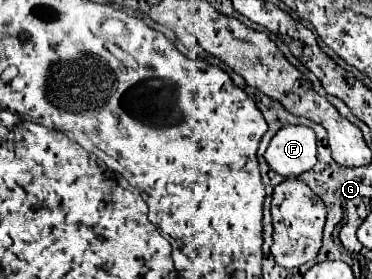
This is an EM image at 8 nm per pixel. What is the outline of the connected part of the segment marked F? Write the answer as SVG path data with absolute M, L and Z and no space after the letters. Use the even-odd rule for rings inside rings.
M282 126L266 150L266 162L280 176L298 178L316 164L316 134L308 126Z

